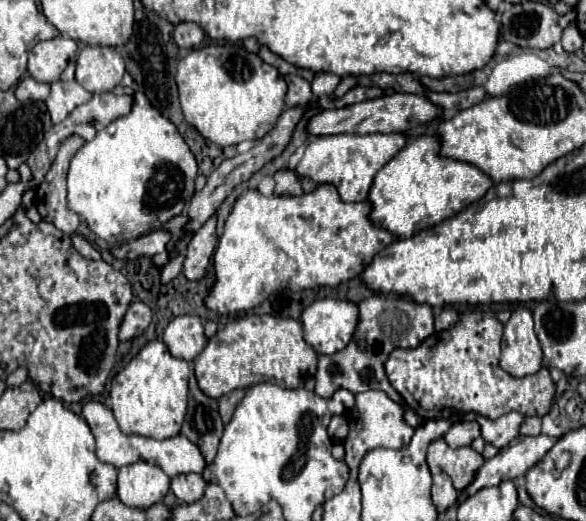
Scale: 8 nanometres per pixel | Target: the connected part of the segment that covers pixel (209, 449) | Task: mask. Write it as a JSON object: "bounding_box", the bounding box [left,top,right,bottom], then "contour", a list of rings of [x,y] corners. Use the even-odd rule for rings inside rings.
{"bounding_box":[181,379,223,465],"contour":[[[191,379],[189,385],[189,407],[185,423],[181,427],[181,435],[185,435],[201,449],[205,463],[209,465],[217,453],[217,445],[223,433],[223,421],[217,413],[217,401],[199,391],[195,379]]]}

